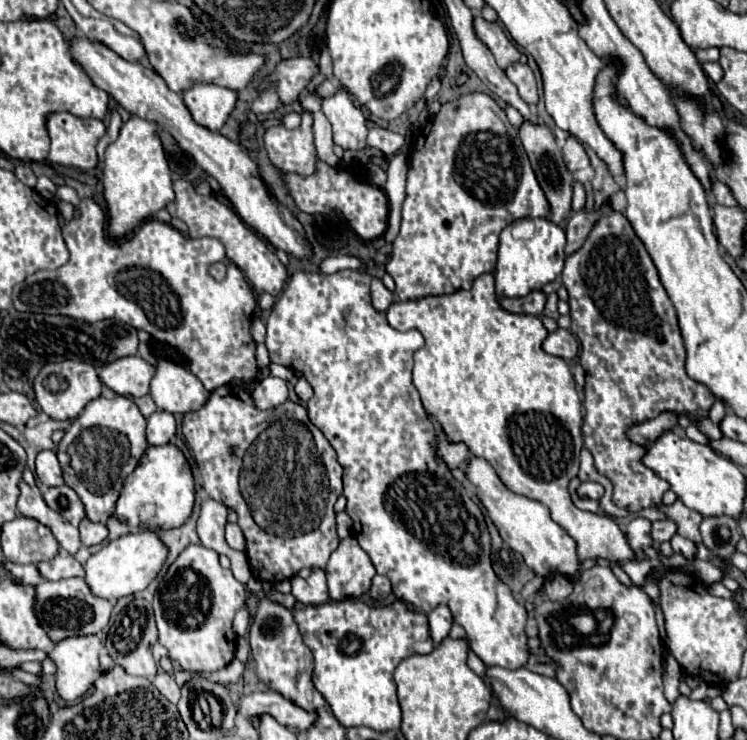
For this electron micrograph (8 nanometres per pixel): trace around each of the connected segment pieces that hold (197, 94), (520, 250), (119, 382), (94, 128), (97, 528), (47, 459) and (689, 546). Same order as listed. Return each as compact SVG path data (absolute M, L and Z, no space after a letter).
M194 84L182 98L192 118L210 130L220 130L236 104L236 92L216 84Z
M536 218L534 226L536 226L534 236L528 240L514 238L512 226L502 230L500 248L498 248L498 264L494 270L498 298L526 296L528 292L540 290L544 284L560 276L562 266L564 266L564 244L566 244L564 230L548 218Z
M126 356L122 360L114 360L114 364L106 364L100 370L100 380L110 390L134 398L148 394L152 376L154 376L154 366L140 356Z
M50 112L46 118L50 134L48 162L90 170L96 166L96 142L106 126L98 118L78 118L70 112Z
M88 518L82 520L82 524L78 526L80 530L80 540L84 546L94 546L94 544L100 544L106 540L108 536L108 526L106 524L100 524L100 522L92 522Z
M52 450L40 452L36 456L36 476L40 478L40 482L44 486L62 486L64 484L60 462Z
M676 534L676 536L672 538L672 548L674 548L676 554L682 554L684 558L694 558L694 554L696 554L696 546L694 546L694 542L682 538L680 534Z

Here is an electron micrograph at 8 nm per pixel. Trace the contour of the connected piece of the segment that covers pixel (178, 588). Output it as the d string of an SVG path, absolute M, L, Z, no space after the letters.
M192 544L168 568L154 594L154 616L160 632L158 642L184 670L216 672L230 664L236 654L232 620L244 600L244 584L240 584L230 570L220 566L218 552L202 544Z

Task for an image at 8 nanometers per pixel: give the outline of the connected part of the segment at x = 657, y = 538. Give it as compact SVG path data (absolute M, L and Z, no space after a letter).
M672 520L652 522L652 538L654 538L654 544L660 544L660 542L670 540L676 534L676 530L678 530L678 526Z

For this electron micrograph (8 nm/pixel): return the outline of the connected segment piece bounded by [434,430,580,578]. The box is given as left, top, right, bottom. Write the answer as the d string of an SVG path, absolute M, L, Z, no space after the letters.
M438 430L436 434L436 456L450 468L458 468L464 472L464 476L468 478L468 482L476 488L476 496L478 500L484 504L484 508L488 510L490 520L494 522L494 526L498 528L502 540L514 548L516 552L520 552L526 560L526 564L540 576L550 576L550 574L564 574L568 578L572 576L580 576L580 560L576 556L576 542L574 538L570 538L570 534L558 526L552 518L550 512L544 504L530 500L526 496L518 496L514 492L510 492L500 476L496 474L496 470L484 460L474 456L468 446L464 442L450 442L448 436L444 434L444 430Z

